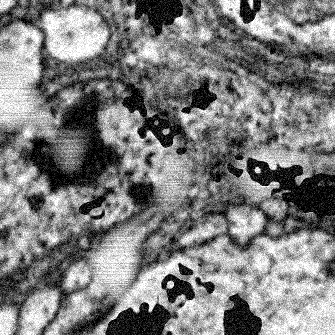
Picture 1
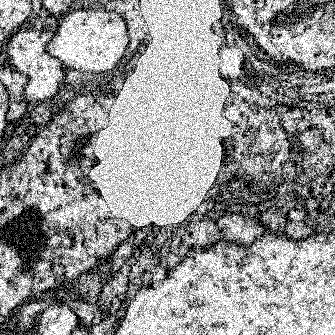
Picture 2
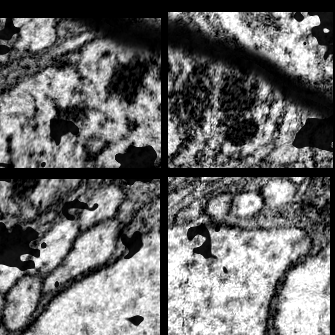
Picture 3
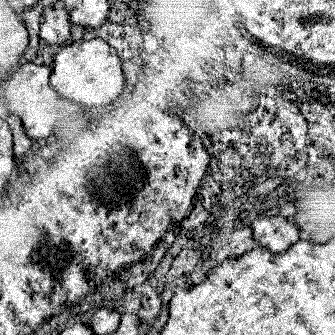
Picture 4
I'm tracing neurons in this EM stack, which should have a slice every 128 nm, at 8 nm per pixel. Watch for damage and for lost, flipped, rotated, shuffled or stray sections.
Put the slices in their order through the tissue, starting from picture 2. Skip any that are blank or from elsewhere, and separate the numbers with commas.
2, 4, 1, 3

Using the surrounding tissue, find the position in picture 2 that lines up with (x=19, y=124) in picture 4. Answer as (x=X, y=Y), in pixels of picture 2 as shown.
(x=11, y=83)

